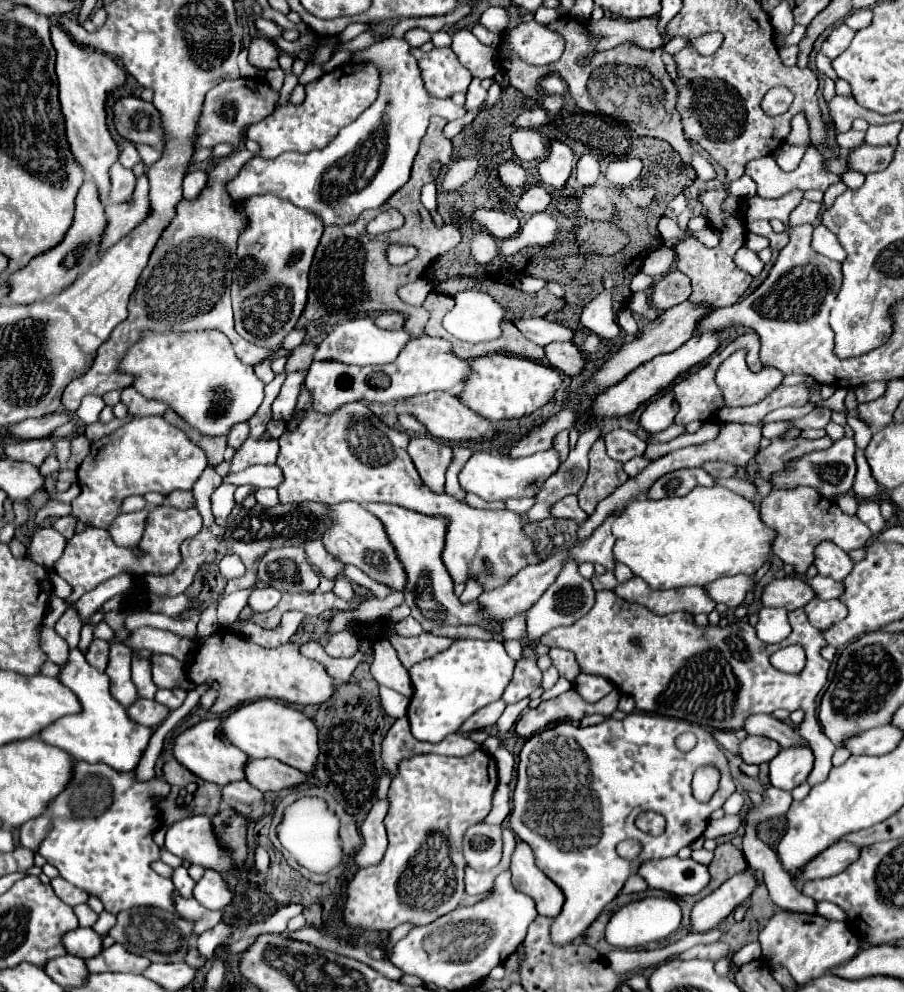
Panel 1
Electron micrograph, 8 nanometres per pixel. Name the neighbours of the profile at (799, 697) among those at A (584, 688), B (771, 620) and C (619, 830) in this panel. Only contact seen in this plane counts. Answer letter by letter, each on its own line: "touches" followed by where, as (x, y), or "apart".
A: touches (601, 675)
B: touches (781, 640)
C: touches (681, 719)

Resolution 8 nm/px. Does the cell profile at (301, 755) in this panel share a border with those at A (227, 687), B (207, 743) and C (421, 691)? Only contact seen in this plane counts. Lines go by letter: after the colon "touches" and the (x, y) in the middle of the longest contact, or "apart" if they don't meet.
A: touches (252, 700)
B: touches (229, 741)
C: apart

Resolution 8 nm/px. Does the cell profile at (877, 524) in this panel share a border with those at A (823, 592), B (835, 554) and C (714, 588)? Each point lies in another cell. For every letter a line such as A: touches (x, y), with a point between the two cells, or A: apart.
A: apart
B: apart
C: apart

